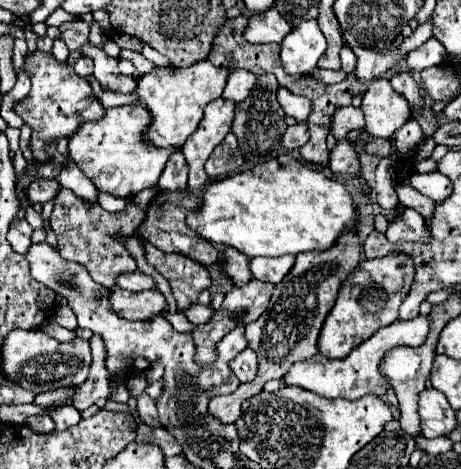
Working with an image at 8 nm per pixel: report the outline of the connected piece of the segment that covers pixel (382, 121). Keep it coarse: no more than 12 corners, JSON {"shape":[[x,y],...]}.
{"shape":[[375,79],[363,95],[365,131],[389,139],[411,119],[407,99]]}

